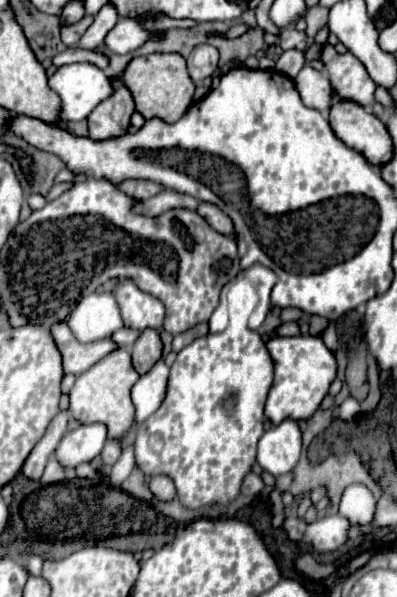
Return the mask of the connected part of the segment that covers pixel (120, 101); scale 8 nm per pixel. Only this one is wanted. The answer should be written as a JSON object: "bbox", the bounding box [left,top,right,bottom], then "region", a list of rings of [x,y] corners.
{"bbox":[88,78,134,140],"region":[[[112,78],[114,94],[100,102],[88,116],[88,138],[108,140],[126,134],[130,128],[130,118],[134,114],[134,102],[130,90],[124,86],[122,78]]]}

